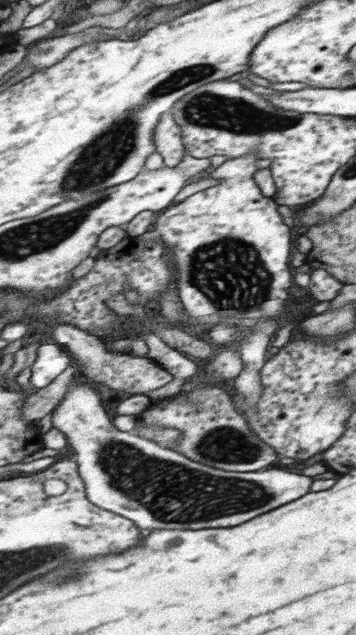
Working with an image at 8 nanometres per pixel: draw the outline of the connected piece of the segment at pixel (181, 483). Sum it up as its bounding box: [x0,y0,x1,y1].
[51,383,312,529]

